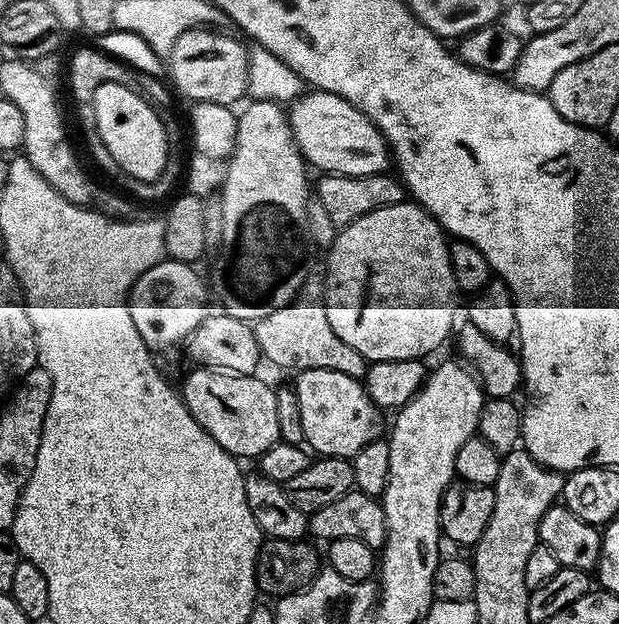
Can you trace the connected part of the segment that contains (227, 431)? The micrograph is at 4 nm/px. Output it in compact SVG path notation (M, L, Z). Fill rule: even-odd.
M198 366L190 369L192 372L183 380L181 384L181 395L189 414L198 424L208 432L231 456L244 458L252 456L258 458L265 450L269 450L274 444L280 443L279 430L277 424L277 398L276 389L270 387L263 380L258 380L258 375L237 376L233 372L218 372L215 368L201 368Z

